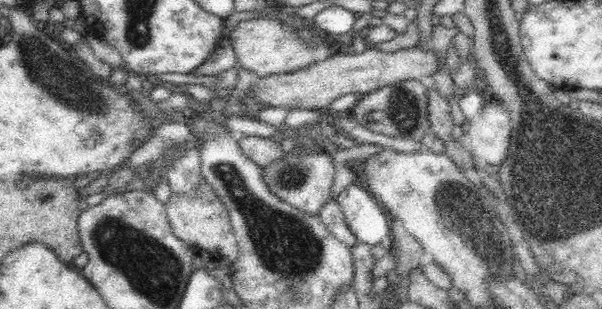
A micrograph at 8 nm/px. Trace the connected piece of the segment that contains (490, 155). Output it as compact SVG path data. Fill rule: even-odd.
M489 99L465 127L465 142L475 158L500 164L510 144L511 116L501 101Z

